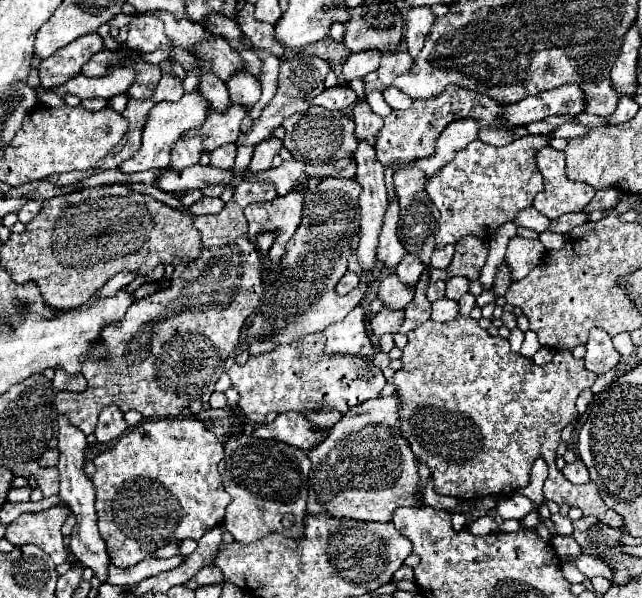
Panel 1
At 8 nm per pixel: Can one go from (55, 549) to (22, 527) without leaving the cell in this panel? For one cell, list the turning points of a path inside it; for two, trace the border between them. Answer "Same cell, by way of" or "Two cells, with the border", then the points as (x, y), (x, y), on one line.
Same cell, by way of (43, 529)

